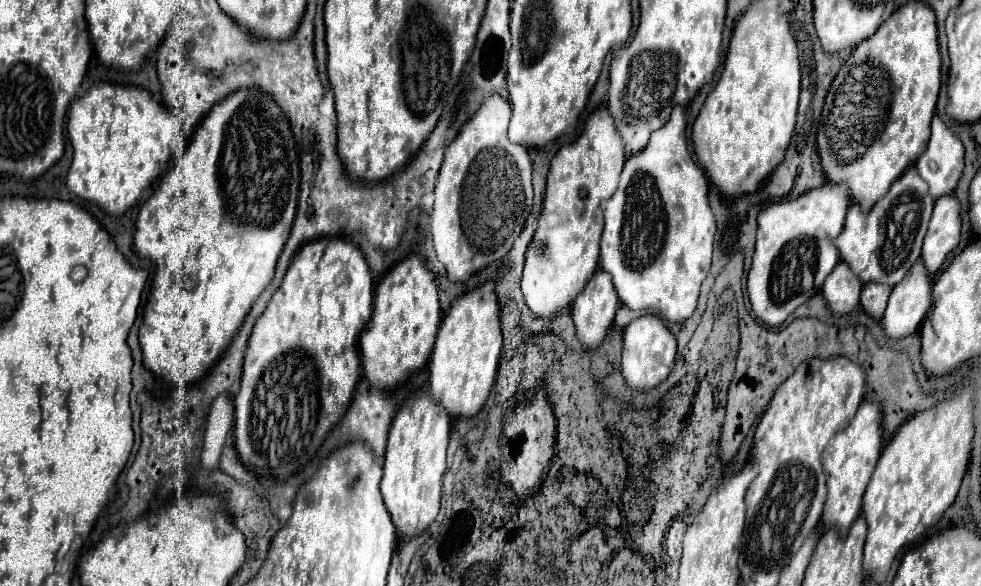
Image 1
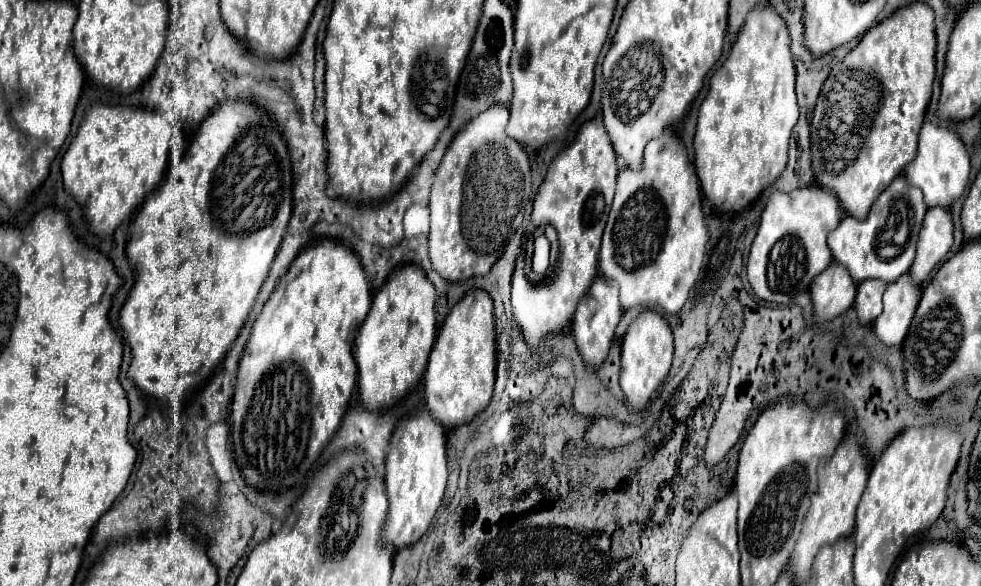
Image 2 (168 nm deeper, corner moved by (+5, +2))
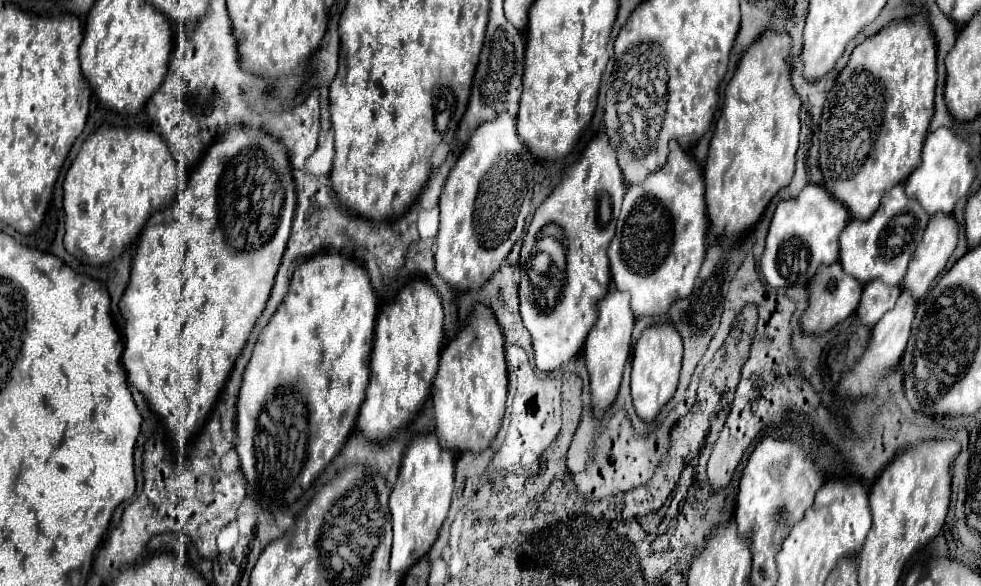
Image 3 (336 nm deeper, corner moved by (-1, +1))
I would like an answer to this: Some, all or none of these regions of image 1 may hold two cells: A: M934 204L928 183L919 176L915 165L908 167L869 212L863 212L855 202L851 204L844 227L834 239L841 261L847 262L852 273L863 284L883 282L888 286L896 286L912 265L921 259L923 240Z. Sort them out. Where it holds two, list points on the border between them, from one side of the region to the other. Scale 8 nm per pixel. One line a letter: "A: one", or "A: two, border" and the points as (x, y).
A: one

